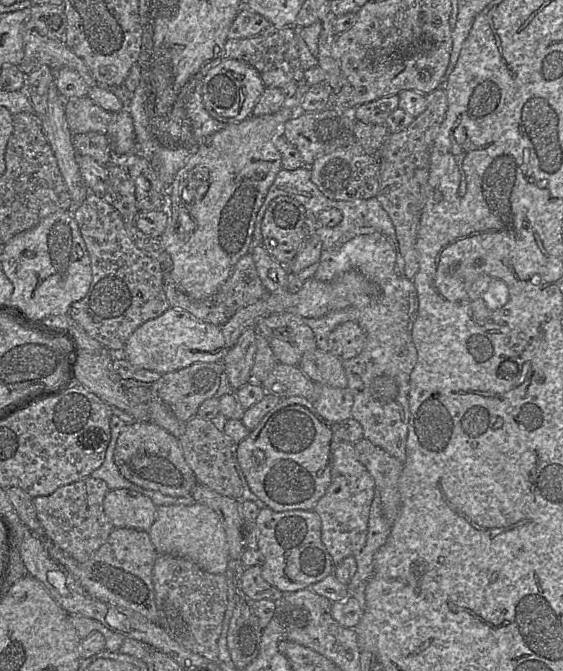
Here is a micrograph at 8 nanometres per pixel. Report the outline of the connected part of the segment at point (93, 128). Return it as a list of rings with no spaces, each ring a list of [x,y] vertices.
[[[88,95],[65,100],[64,110],[72,134],[87,132],[107,134],[115,114],[102,109]]]

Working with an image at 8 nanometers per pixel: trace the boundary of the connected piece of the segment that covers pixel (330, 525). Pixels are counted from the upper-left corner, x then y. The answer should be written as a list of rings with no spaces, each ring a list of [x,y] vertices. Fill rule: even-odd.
[[[339,442],[333,453],[330,484],[314,507],[321,519],[321,541],[334,564],[342,562],[347,556],[356,555],[364,547],[374,496],[373,478],[358,460],[354,444]]]

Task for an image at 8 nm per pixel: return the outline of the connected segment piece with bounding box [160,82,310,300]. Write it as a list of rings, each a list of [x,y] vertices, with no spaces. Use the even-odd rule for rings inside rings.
[[[300,82],[295,95],[286,99],[283,106],[273,114],[249,116],[241,122],[225,124],[223,129],[198,144],[184,166],[175,174],[167,191],[169,219],[160,240],[172,260],[172,280],[190,298],[202,300],[214,295],[231,275],[238,260],[252,248],[257,213],[277,173],[282,169],[281,155],[273,139],[288,120],[302,113],[300,103],[309,87],[309,84]],[[183,218],[194,219],[195,229],[185,230],[182,225]]]

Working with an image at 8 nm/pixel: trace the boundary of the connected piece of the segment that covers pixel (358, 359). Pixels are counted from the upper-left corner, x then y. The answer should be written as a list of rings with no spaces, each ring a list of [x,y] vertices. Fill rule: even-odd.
[[[376,197],[349,201],[349,204],[334,202],[333,207],[353,208],[353,213],[357,214],[352,220],[365,219],[364,227],[360,227],[360,234],[347,241],[345,234],[331,234],[334,227],[317,225],[322,250],[314,278],[330,282],[349,270],[356,270],[376,284],[380,292],[366,307],[347,307],[320,318],[305,319],[305,322],[314,334],[316,348],[327,352],[328,337],[337,326],[352,321],[362,328],[365,333],[363,350],[356,357],[342,361],[347,388],[353,395],[351,417],[361,425],[364,439],[404,464],[410,420],[409,382],[417,363],[412,337],[418,311],[416,287],[404,274],[394,226]]]

